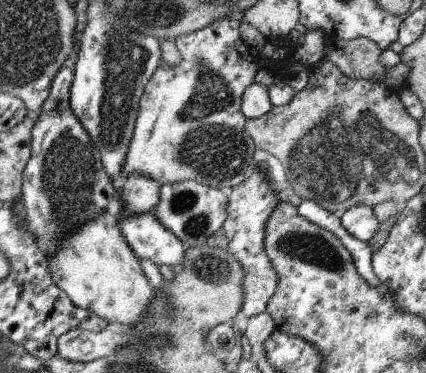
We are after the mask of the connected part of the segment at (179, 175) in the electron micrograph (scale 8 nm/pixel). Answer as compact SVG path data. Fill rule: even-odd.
M233 17L219 19L219 21L215 21L215 23L211 23L211 25L207 25L207 27L198 31L193 31L189 35L179 35L174 40L175 47L179 51L179 63L177 65L167 65L165 61L162 61L141 95L137 120L133 129L133 138L131 139L130 149L127 151L127 157L125 157L125 163L123 163L123 171L121 171L122 180L130 175L143 175L143 177L149 177L149 179L153 179L161 185L194 180L214 189L233 189L238 187L239 183L244 183L245 177L249 177L249 171L253 171L253 167L256 167L256 163L253 163L255 145L253 145L254 139L247 134L246 125L248 120L241 112L241 105L245 89L255 83L255 75L257 75L259 67L257 65L258 55L244 44L239 34L239 27L240 22Z

